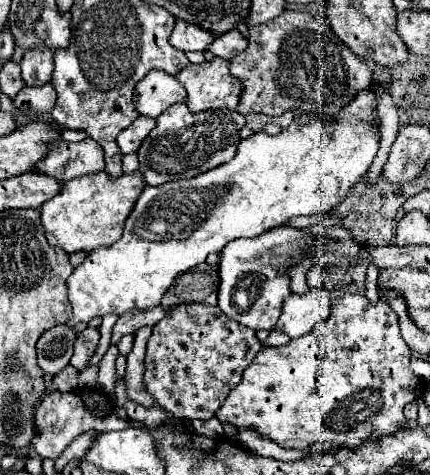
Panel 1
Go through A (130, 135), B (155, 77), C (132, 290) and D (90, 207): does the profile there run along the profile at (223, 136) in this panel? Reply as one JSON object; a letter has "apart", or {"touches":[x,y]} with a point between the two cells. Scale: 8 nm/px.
{"A":{"touches":[146,136]},"B":{"touches":[169,107]},"C":{"touches":[198,174]},"D":{"touches":[143,176]}}

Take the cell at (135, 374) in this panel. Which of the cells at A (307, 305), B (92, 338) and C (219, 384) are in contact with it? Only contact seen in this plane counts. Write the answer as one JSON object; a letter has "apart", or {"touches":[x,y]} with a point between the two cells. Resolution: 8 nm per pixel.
{"A":"apart","B":"apart","C":{"touches":[144,368]}}

